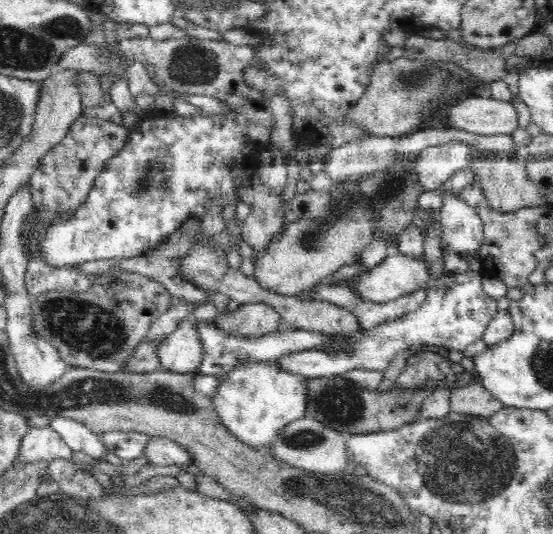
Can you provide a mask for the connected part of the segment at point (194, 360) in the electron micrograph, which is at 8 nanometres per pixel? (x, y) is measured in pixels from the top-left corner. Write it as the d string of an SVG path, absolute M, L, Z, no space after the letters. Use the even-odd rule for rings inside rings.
M188 314L182 322L175 328L175 332L170 334L157 348L157 359L162 369L177 373L194 374L203 357L202 341L198 337L198 330L195 327L195 319Z

